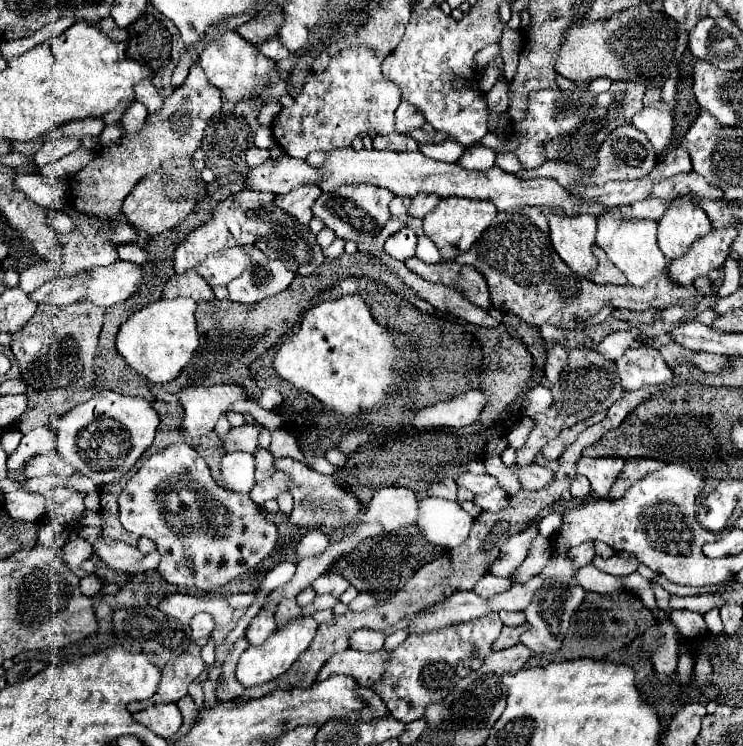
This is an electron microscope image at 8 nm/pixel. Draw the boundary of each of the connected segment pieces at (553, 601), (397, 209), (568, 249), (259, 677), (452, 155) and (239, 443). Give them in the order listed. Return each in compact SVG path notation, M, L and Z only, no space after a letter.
M551 557L547 567L541 571L541 575L545 577L543 585L537 589L533 601L529 603L529 607L525 609L527 615L527 623L531 625L523 635L521 635L521 643L525 647L529 647L535 653L553 653L559 649L567 629L569 629L569 621L573 611L583 603L585 599L585 589L579 585L579 581L575 579L577 573L577 565L569 559L569 557Z
M395 197L391 201L391 215L395 215L395 217L405 215L409 209L409 203L411 203L411 197Z
M551 213L549 215L549 231L551 231L551 245L557 251L557 255L561 257L561 261L573 273L587 277L595 269L595 257L593 257L591 249L593 249L593 237L597 231L597 217L593 217L593 215L567 217L567 215Z
M295 617L291 619L285 627L279 627L275 629L267 639L265 643L261 645L249 645L243 653L241 653L241 659L237 663L237 681L243 685L243 687L253 687L253 685L261 685L261 683L267 683L267 681L273 681L277 679L281 673L285 673L293 663L295 659L309 647L309 643L313 641L317 633L317 623L313 617Z
M443 141L441 145L421 145L421 153L439 161L457 161L465 151L465 145L457 141Z
M245 423L241 427L235 427L227 433L227 437L221 441L219 449L223 453L231 453L231 451L245 451L245 453L253 453L257 447L257 435L259 435L259 423Z

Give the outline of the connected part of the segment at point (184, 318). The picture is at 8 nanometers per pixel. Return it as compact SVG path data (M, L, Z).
M187 297L177 299L159 299L139 311L135 311L117 333L117 349L123 359L147 381L167 383L173 381L181 369L193 359L193 353L199 347L199 331L195 321L197 303Z

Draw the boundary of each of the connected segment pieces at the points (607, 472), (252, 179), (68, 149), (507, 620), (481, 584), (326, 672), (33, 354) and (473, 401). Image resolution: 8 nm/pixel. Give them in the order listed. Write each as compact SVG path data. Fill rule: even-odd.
M581 457L577 461L577 473L585 475L591 481L591 489L599 499L605 499L613 481L623 469L621 457Z
M283 157L277 161L267 159L263 165L249 169L245 181L247 189L285 195L297 185L315 183L317 167L311 167L303 159L293 159L293 157Z
M61 137L61 139L55 139L55 141L47 141L33 157L33 163L39 165L39 167L45 167L69 153L73 153L75 149L81 147L81 139L77 137Z
M501 611L499 613L503 625L507 627L515 627L515 625L523 625L525 623L525 615L519 611L519 613L509 613L509 611Z
M487 573L481 581L477 581L477 585L473 587L473 591L475 591L477 595L481 595L481 597L493 597L495 593L501 593L501 591L505 591L505 589L509 589L509 587L511 587L511 583L509 583L507 579L495 577L495 575Z
M345 649L335 653L317 673L317 681L325 681L331 675L347 675L359 687L371 687L383 673L383 663L389 659L387 653L359 653Z
M39 303L35 315L25 323L25 327L11 333L11 351L23 371L21 379L37 391L93 385L93 355L97 351L97 337L103 325L103 313L103 307L89 303L73 303L61 307Z
M467 391L455 395L447 401L439 401L415 411L413 419L401 427L465 427L479 419L479 413L485 405L485 395L481 391Z

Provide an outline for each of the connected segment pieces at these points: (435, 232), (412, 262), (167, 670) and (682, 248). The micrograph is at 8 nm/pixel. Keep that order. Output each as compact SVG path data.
M447 197L441 199L439 205L429 215L423 217L423 231L437 245L441 255L445 259L451 259L451 247L457 249L459 253L467 251L479 239L479 235L491 225L495 215L497 215L497 207L493 205L493 201Z
M417 257L405 261L405 265L407 265L407 269L411 269L413 273L417 273L419 277L423 277L431 283L441 283L451 289L457 289L473 305L477 305L481 309L491 309L485 277L481 277L481 273L477 273L477 269L473 269L471 265L457 265L455 261L427 265Z
M181 653L173 657L161 671L163 679L159 683L157 693L147 701L129 703L127 709L135 713L135 711L141 711L157 703L177 703L181 697L187 695L187 687L191 685L191 681L195 681L199 673L203 671L205 671L205 663L201 657L193 657L189 653Z
M679 195L667 207L665 215L659 221L659 249L667 259L683 257L683 253L711 231L711 221L707 213L693 201L693 195Z

